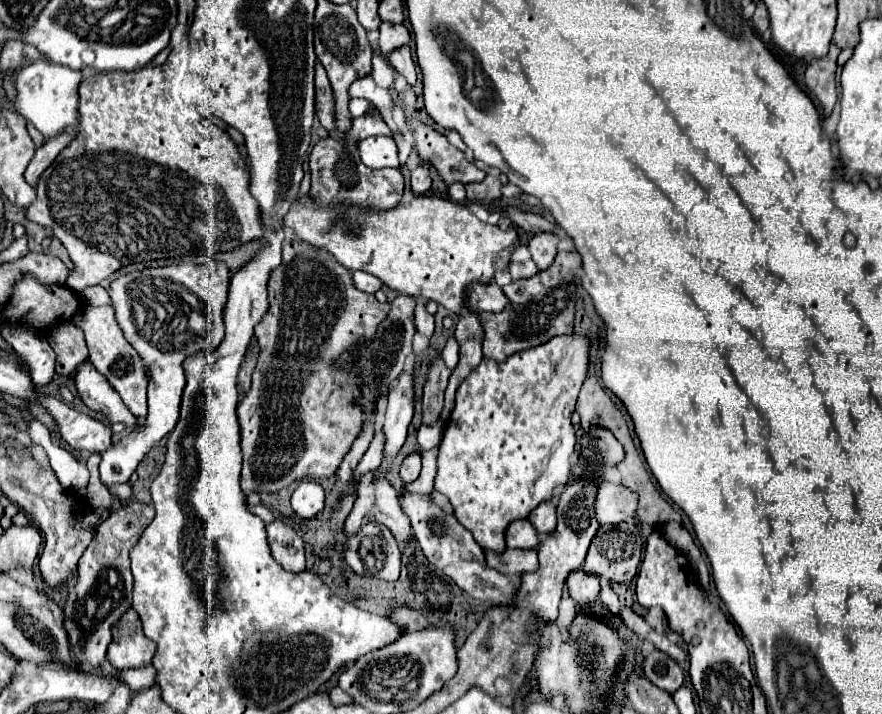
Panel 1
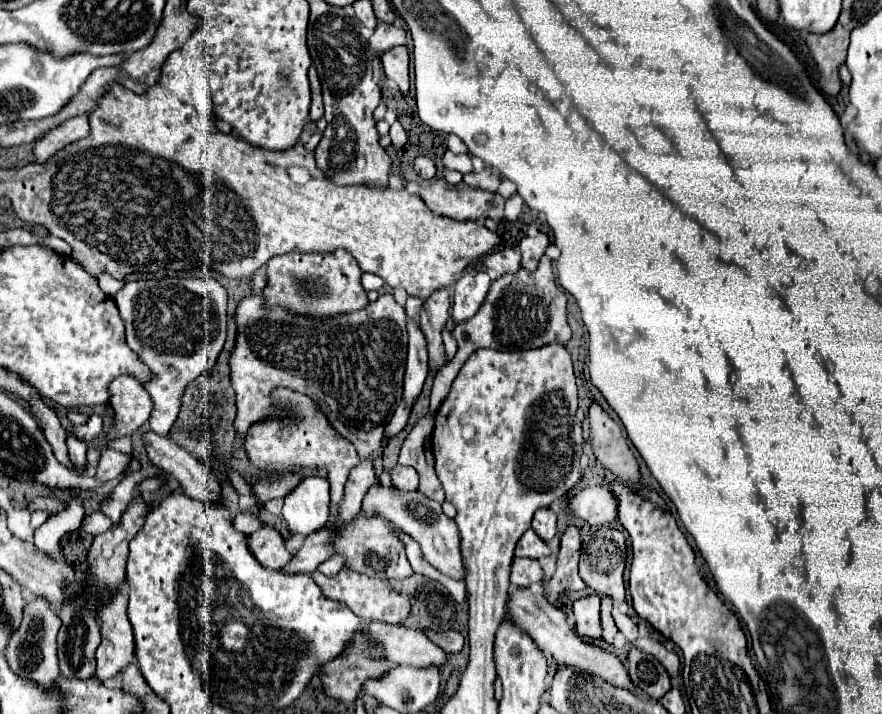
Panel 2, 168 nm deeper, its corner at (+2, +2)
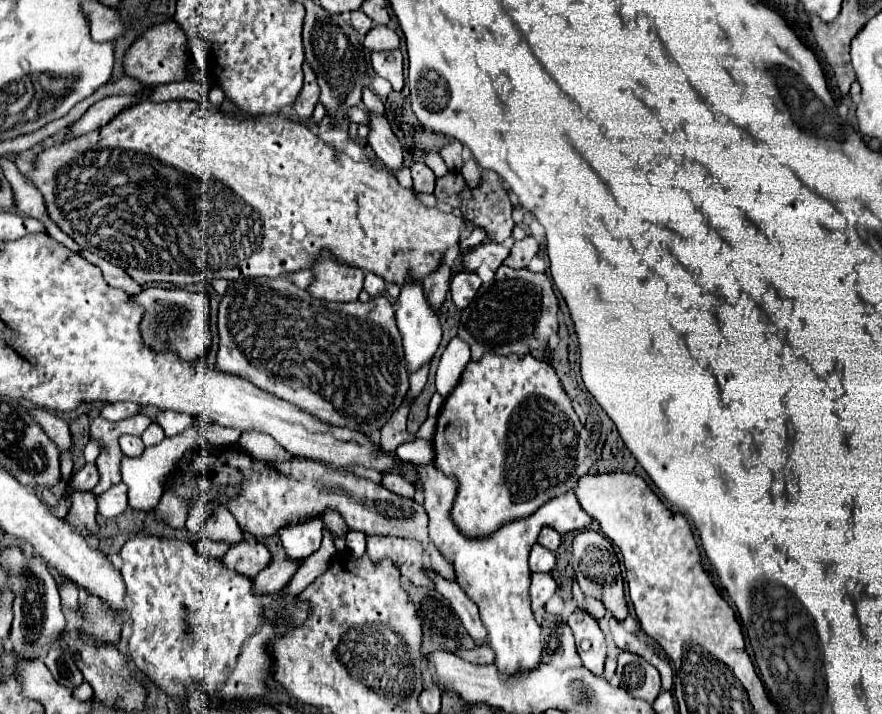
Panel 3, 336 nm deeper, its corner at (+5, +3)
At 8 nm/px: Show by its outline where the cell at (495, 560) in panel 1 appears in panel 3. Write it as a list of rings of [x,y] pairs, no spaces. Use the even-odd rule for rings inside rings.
[[[533,572],[531,574],[531,586],[529,586],[529,596],[531,596],[531,608],[539,610],[545,606],[545,602],[555,594],[555,580],[547,572]]]

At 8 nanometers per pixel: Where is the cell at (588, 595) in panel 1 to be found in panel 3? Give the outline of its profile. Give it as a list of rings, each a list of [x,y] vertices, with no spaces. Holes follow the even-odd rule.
[[[575,610],[569,616],[567,624],[573,630],[573,636],[577,642],[577,652],[583,660],[583,666],[589,668],[593,674],[601,674],[607,648],[605,648],[605,636],[603,636],[597,620],[585,610]]]

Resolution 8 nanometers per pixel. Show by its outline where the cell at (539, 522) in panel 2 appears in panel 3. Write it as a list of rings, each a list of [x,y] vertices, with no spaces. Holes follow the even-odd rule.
[[[545,526],[545,528],[541,528],[541,532],[539,532],[539,540],[537,540],[541,546],[545,546],[547,550],[557,550],[559,548],[559,544],[561,544],[561,536],[559,536],[559,532],[557,530],[553,530],[553,528],[549,528],[549,526]]]

